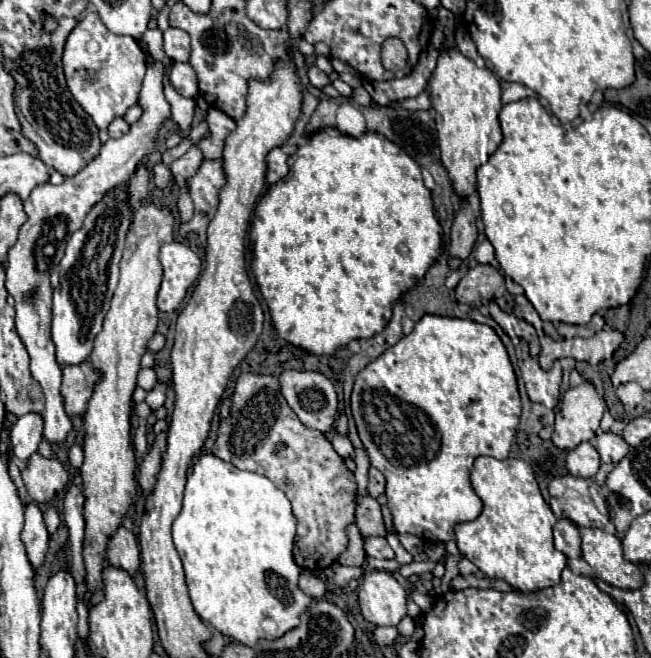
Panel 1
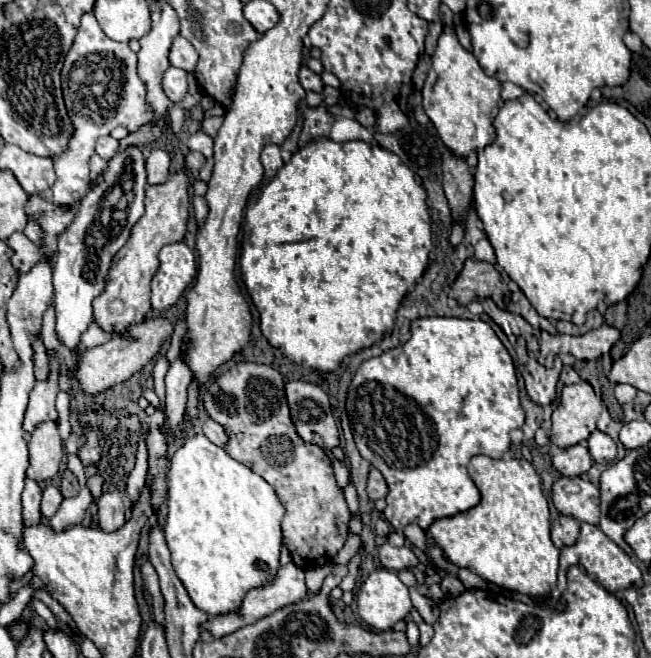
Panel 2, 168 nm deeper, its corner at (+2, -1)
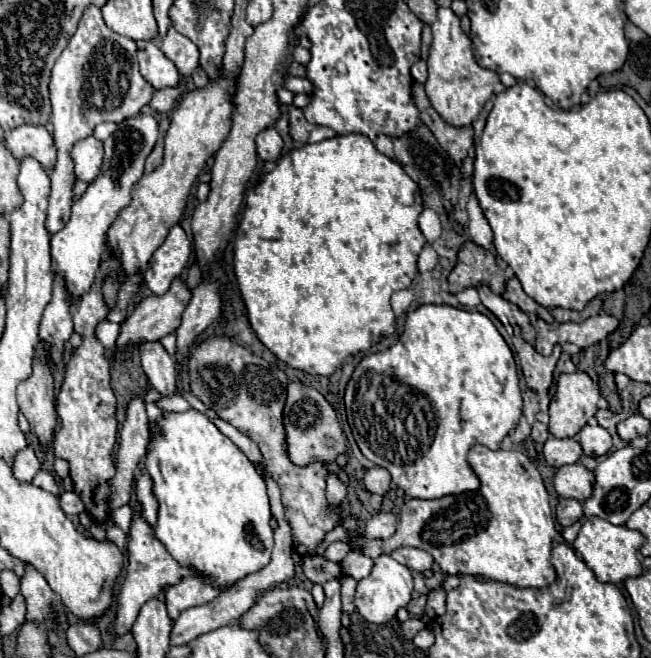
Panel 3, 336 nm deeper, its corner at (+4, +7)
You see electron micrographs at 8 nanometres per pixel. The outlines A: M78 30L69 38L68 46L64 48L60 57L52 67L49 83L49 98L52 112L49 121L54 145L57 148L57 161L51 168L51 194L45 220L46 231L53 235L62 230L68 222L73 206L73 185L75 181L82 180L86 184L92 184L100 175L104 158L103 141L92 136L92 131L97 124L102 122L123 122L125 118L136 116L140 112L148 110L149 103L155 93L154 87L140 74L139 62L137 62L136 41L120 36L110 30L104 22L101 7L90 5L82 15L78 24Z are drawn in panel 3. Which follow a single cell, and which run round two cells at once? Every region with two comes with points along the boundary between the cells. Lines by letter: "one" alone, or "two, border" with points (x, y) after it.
A: two, border (91, 135), (80, 139), (69, 150), (75, 180)

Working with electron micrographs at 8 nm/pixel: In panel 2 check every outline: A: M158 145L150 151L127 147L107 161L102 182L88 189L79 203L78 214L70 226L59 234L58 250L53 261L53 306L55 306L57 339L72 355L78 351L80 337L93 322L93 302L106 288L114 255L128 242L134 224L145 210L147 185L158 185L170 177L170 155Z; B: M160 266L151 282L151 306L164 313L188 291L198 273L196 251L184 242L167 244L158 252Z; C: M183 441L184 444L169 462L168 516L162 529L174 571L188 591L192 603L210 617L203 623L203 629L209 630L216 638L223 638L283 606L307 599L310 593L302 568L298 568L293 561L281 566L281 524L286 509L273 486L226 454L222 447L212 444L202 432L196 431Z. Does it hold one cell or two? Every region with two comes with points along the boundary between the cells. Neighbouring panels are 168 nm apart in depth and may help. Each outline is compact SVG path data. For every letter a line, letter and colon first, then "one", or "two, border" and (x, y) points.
A: two, border (146, 152), (144, 168), (147, 184)
B: one
C: two, border (281, 566), (274, 577), (265, 585), (250, 589), (245, 594), (237, 610), (210, 618)

